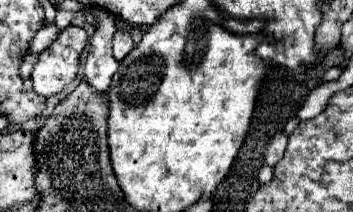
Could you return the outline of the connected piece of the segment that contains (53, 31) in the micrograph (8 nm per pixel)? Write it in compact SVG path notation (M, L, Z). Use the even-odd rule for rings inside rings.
M45 24L39 32L37 32L37 36L33 38L33 42L31 42L31 46L29 46L29 52L43 52L45 48L49 48L53 42L55 42L55 38L59 36L59 28L55 26L55 24Z

